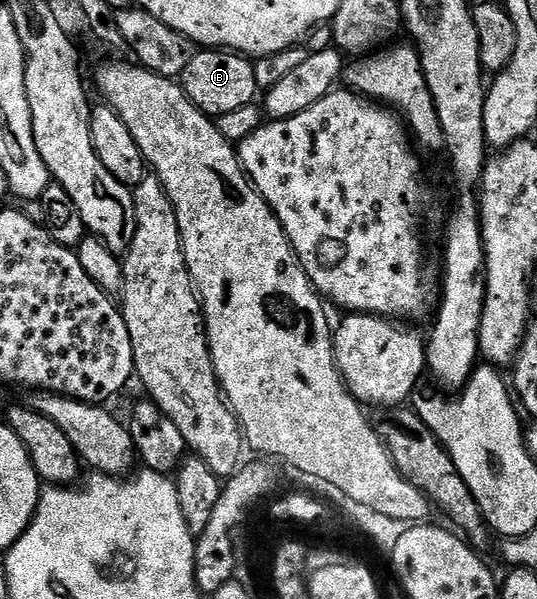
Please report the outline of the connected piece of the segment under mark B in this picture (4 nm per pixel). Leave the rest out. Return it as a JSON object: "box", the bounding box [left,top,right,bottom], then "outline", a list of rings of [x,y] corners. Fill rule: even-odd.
{"box":[178,50,258,118],"outline":[[[231,50],[193,51],[192,57],[186,62],[186,70],[182,70],[178,77],[178,83],[188,95],[188,101],[209,118],[221,116],[229,110],[238,110],[238,106],[253,103],[258,96],[253,61]]]}

